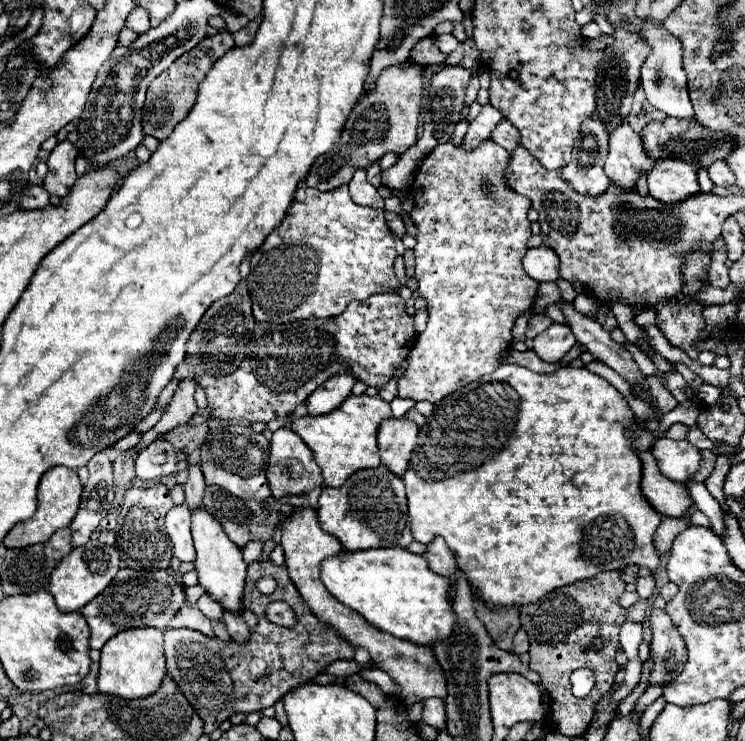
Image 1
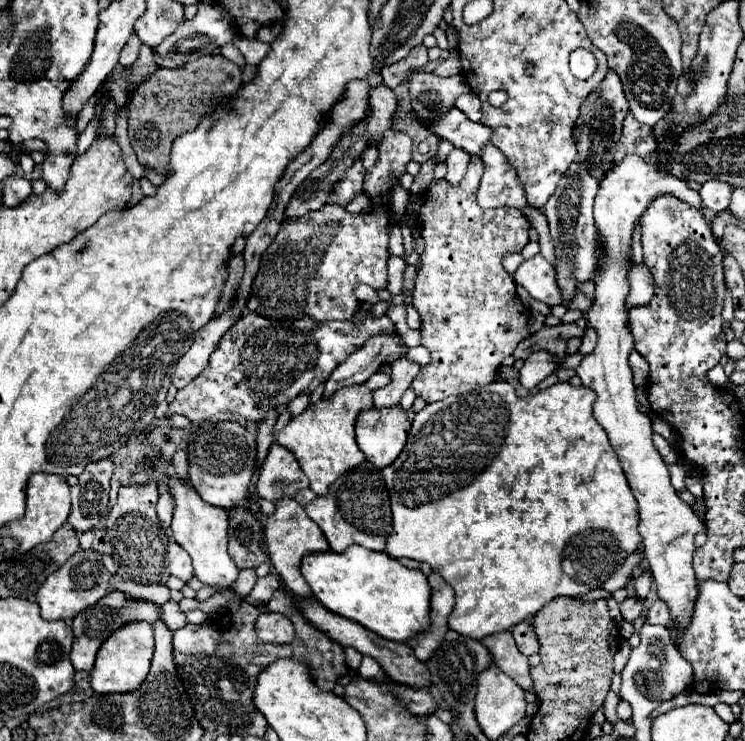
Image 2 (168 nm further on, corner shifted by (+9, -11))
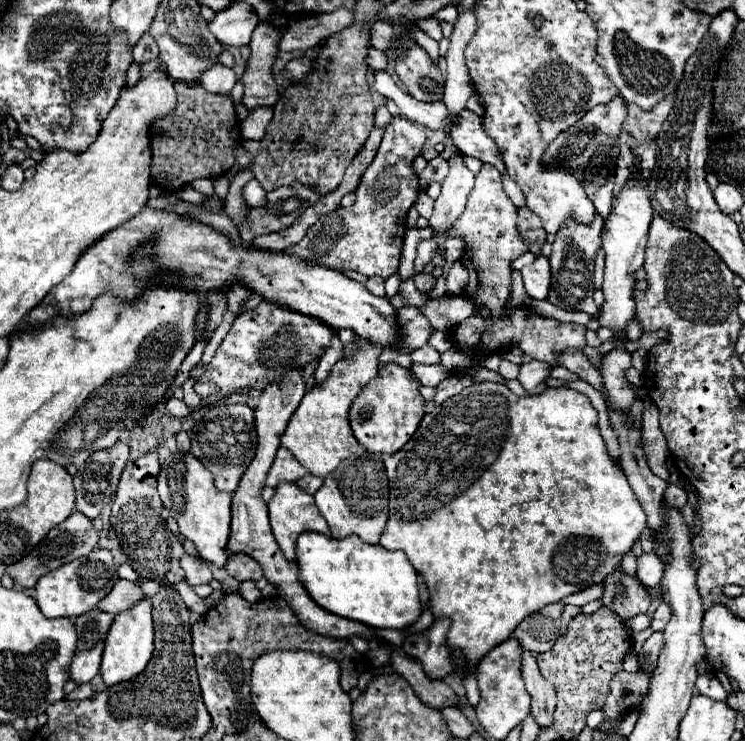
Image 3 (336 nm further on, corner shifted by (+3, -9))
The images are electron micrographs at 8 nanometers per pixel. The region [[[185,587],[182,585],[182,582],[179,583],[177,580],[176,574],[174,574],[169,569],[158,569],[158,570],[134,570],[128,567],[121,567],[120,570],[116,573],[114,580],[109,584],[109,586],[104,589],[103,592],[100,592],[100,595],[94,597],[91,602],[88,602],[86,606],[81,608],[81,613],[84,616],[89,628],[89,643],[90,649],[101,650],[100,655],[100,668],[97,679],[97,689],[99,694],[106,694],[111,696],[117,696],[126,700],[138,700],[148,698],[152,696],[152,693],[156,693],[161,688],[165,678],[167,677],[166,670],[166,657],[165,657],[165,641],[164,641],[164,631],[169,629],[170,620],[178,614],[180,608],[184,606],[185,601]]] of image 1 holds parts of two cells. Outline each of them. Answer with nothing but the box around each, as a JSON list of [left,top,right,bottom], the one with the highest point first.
[[81,567,185,650],[97,628,167,700]]

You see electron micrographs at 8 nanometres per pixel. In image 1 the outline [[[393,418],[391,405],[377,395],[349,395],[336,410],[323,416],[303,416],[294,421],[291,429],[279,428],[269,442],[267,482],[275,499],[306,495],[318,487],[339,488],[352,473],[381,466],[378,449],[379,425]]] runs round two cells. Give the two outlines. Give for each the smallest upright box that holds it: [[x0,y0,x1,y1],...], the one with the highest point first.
[[291,395,393,488],[267,427,324,499]]

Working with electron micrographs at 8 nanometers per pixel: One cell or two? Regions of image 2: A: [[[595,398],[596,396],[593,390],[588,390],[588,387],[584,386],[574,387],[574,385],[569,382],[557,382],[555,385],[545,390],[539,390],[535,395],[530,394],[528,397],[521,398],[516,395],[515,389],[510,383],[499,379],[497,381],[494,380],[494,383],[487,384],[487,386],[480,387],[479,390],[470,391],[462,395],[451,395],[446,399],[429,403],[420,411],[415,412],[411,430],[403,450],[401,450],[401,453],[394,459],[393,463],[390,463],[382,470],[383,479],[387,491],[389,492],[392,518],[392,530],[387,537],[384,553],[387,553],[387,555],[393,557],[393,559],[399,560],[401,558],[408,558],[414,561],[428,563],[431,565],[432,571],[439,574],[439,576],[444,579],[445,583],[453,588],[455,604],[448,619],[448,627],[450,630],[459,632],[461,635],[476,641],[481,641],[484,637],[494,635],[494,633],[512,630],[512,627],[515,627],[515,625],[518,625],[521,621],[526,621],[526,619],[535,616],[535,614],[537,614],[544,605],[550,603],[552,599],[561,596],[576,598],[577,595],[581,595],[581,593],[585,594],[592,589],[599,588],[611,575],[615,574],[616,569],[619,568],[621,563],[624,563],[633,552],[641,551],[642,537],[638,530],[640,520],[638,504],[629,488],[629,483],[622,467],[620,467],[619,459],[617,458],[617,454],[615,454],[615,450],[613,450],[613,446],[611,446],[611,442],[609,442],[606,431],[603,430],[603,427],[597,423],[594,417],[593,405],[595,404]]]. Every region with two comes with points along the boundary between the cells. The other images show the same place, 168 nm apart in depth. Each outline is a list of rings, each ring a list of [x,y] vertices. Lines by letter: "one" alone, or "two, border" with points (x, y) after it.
A: one

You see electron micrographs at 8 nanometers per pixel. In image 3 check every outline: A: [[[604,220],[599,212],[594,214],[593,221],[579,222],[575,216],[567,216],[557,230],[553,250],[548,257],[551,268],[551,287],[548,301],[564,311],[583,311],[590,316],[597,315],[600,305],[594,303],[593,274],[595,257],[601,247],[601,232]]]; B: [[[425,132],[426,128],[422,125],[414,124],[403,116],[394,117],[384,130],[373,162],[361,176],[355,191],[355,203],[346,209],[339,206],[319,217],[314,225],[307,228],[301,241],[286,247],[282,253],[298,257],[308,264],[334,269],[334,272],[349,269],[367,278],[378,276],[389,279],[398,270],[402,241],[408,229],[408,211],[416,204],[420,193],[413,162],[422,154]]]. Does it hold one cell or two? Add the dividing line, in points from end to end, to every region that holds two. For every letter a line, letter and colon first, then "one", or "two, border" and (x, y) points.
A: one
B: one

